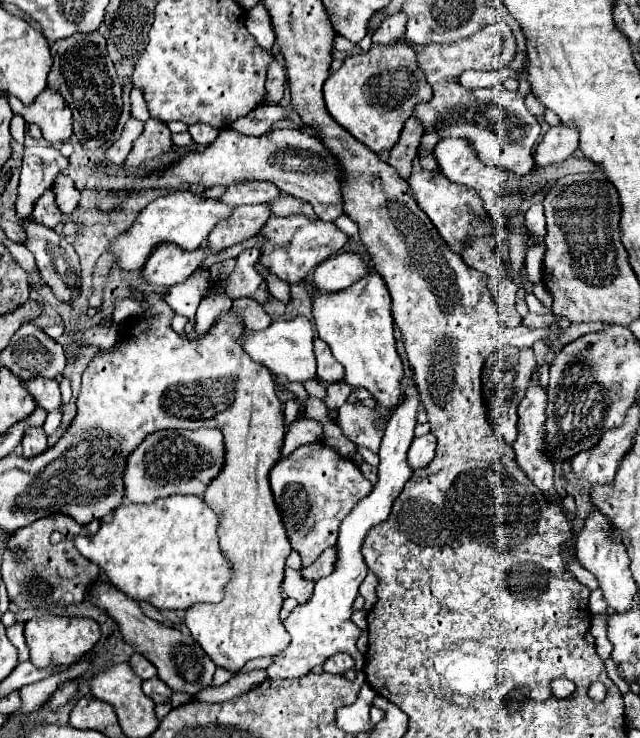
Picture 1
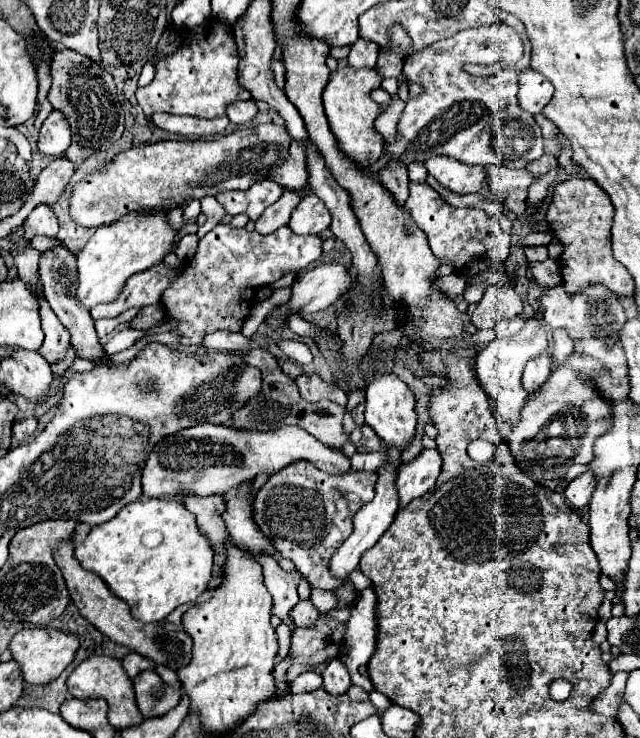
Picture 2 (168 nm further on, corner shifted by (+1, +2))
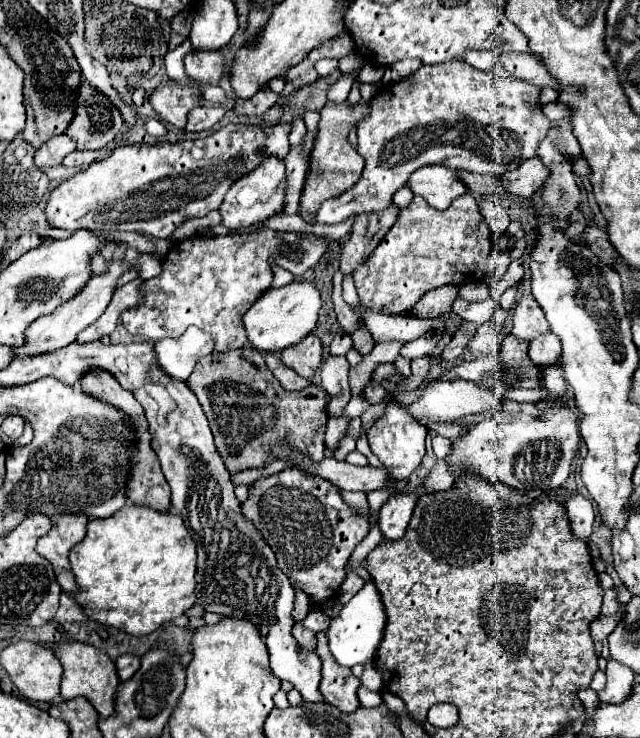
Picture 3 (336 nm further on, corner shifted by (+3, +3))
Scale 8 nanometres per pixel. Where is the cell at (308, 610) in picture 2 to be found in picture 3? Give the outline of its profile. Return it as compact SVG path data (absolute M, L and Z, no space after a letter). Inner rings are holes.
M294 626L292 628L292 636L296 640L296 644L302 648L302 650L308 650L308 652L314 652L316 650L316 634L312 630L306 630L304 626Z

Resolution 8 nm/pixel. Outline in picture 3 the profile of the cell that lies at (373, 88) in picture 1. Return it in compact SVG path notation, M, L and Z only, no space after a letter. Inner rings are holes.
M328 102L320 110L320 114L322 114L320 130L318 130L318 136L314 142L314 150L310 154L310 170L306 174L306 182L304 182L302 196L300 196L300 208L298 208L298 214L308 224L314 222L320 204L324 200L336 198L342 192L350 190L360 180L360 174L364 168L364 158L348 142L348 132L354 124L360 122L360 118L364 118L364 114L368 114L368 106L358 104L356 108L350 108L346 102L342 102L342 104L330 104Z

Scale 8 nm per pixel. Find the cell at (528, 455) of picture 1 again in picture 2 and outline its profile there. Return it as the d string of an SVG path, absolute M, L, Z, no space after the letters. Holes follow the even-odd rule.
M544 351L542 355L538 355L538 359L530 361L524 369L524 375L522 375L522 387L524 391L530 395L530 393L536 393L542 389L542 385L548 381L550 377L550 361L548 361L548 351Z

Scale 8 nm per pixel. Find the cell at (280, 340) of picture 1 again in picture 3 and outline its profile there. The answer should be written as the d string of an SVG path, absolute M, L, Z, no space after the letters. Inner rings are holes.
M192 326L180 338L158 340L154 344L154 352L154 364L158 364L166 376L186 382L198 358L212 354L212 338Z

